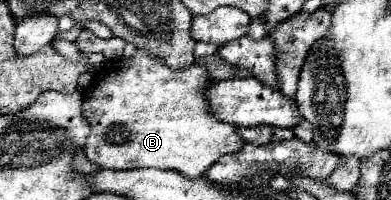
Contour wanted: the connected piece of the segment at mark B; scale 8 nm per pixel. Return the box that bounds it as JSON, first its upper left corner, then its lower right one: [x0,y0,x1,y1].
[84,49,246,177]

